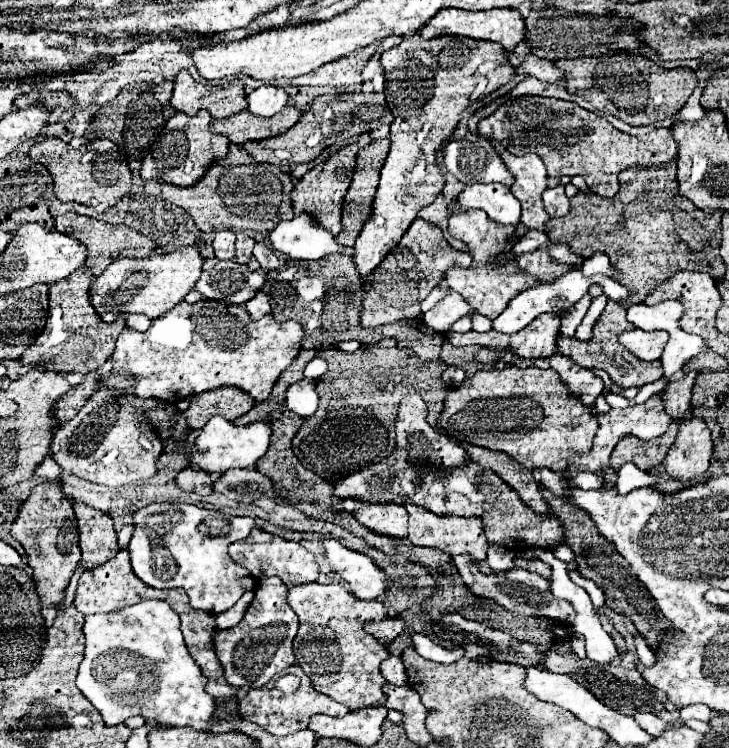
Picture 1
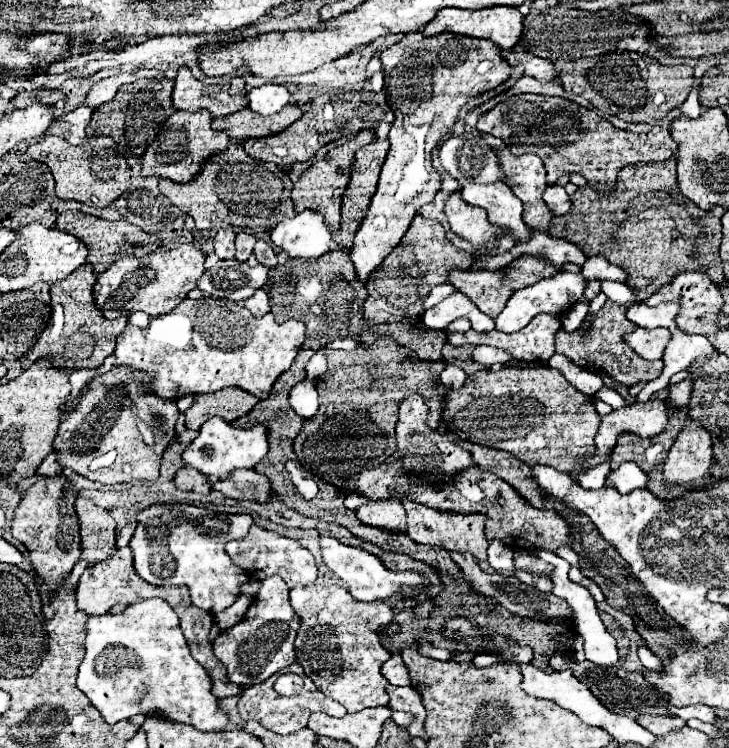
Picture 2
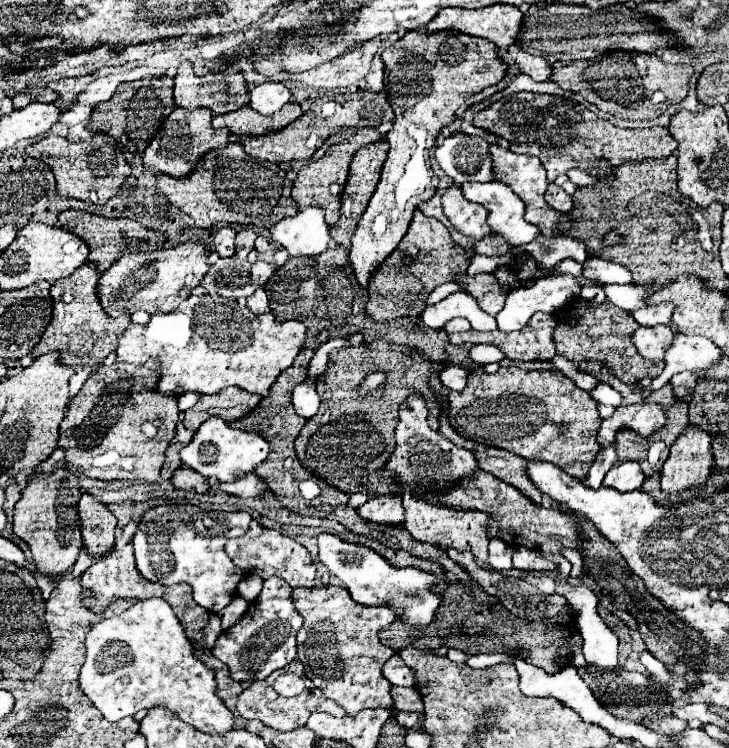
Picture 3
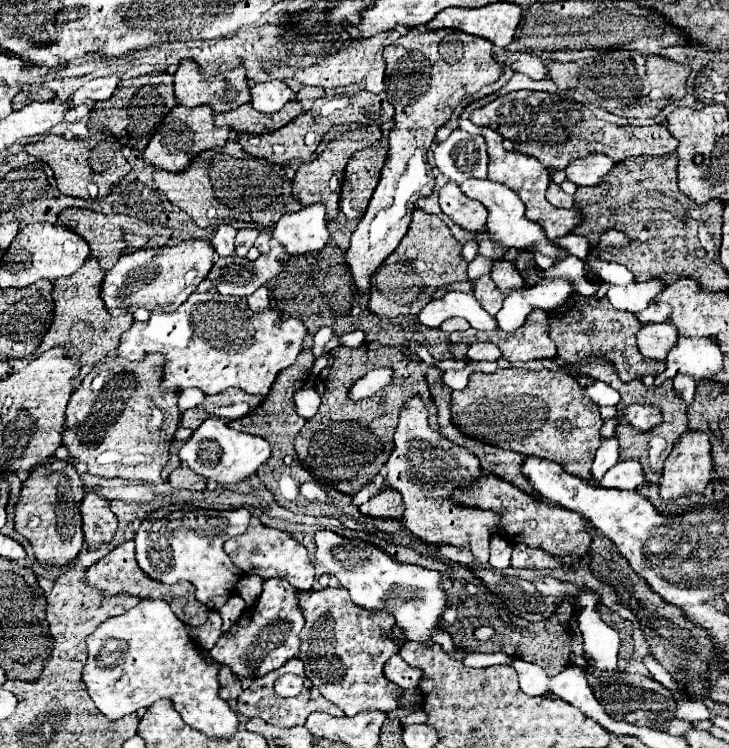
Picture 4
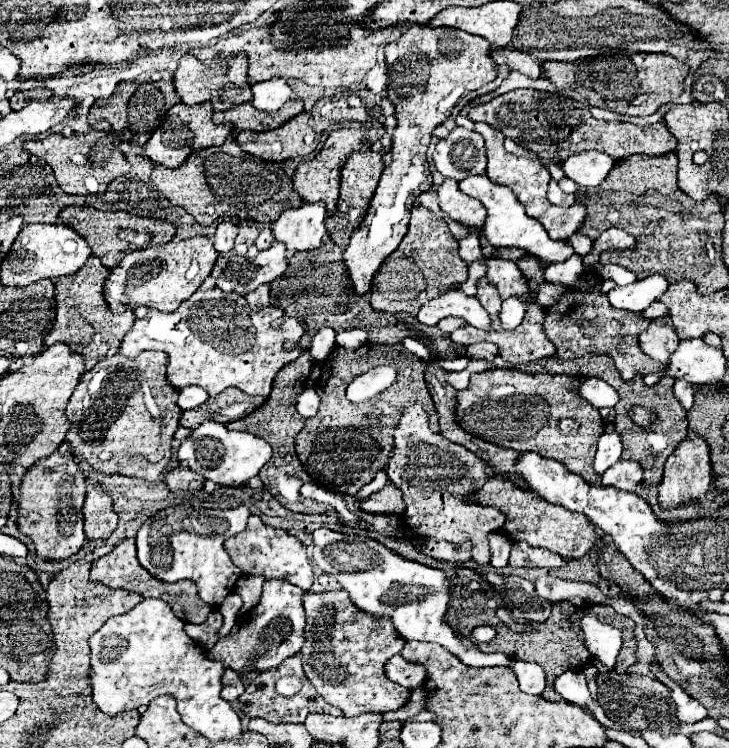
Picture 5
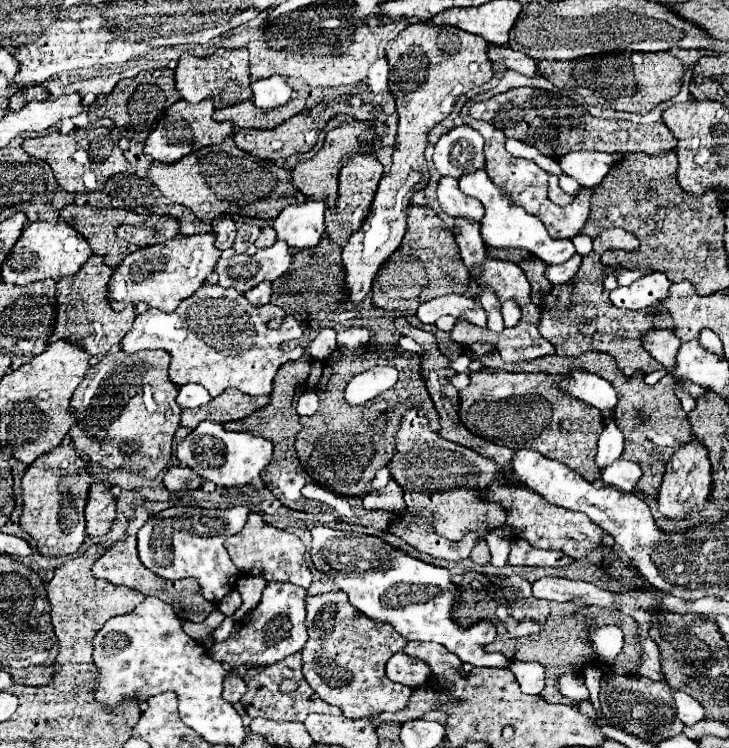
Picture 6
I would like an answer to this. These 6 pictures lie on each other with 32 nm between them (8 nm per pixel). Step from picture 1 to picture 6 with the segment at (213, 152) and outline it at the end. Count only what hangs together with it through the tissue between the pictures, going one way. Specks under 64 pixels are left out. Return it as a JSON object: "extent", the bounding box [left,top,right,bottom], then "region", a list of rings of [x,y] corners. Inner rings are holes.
{"extent":[144,100,234,164],"region":[[[178,100],[172,104],[158,126],[150,132],[146,144],[144,144],[144,154],[148,154],[156,162],[164,164],[176,164],[176,160],[182,160],[186,154],[202,148],[202,146],[212,146],[212,144],[222,144],[226,136],[234,132],[234,124],[230,122],[214,122],[212,118],[214,106],[212,100],[202,100],[198,104],[188,104],[184,100]]]}

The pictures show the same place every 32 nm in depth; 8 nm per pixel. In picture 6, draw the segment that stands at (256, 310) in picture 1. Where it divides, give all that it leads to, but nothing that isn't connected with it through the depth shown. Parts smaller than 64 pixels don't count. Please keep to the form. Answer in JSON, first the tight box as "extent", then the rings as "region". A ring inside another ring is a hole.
{"extent":[244,282,272,306],"region":[[[262,282],[262,284],[258,284],[256,288],[252,288],[250,292],[246,292],[244,296],[248,298],[248,302],[250,302],[250,304],[260,306],[260,304],[268,304],[270,294],[272,294],[272,286],[270,286],[268,282]]]}

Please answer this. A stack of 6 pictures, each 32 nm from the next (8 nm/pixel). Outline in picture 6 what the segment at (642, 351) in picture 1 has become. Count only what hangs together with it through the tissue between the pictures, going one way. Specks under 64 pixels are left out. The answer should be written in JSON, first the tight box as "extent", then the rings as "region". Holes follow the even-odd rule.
{"extent":[642,328,680,370],"region":[[[652,328],[642,336],[642,344],[646,348],[646,352],[656,358],[658,362],[662,362],[666,366],[666,370],[672,368],[674,364],[674,354],[678,352],[680,340],[676,338],[676,334],[670,328]]]}

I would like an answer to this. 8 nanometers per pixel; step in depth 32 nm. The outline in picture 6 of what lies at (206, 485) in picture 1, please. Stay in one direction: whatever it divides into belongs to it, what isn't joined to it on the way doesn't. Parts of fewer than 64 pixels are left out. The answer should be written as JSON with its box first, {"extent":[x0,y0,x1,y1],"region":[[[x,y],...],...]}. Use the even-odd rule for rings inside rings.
{"extent":[164,466,202,492],"region":[[[172,466],[166,474],[164,474],[164,486],[170,492],[180,492],[180,490],[196,490],[200,488],[202,478],[192,472],[190,468],[182,468],[182,466]]]}

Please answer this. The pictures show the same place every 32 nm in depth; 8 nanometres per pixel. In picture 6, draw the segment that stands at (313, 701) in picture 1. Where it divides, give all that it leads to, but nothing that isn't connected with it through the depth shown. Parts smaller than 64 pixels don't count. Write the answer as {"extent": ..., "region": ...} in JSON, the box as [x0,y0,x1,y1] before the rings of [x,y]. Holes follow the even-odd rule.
{"extent":[240,654,342,722],"region":[[[292,654],[288,658],[284,658],[282,662],[268,666],[264,670],[260,670],[250,682],[248,682],[248,692],[246,696],[240,700],[244,710],[248,712],[248,716],[252,718],[268,718],[268,720],[278,720],[278,722],[304,722],[308,714],[312,712],[322,712],[322,714],[332,714],[332,716],[340,716],[342,710],[336,706],[330,706],[328,702],[320,700],[320,696],[316,696],[316,692],[306,684],[304,674],[302,674],[302,658],[300,654]],[[284,678],[296,678],[300,682],[300,688],[292,694],[282,694],[278,690],[280,680]]]}

